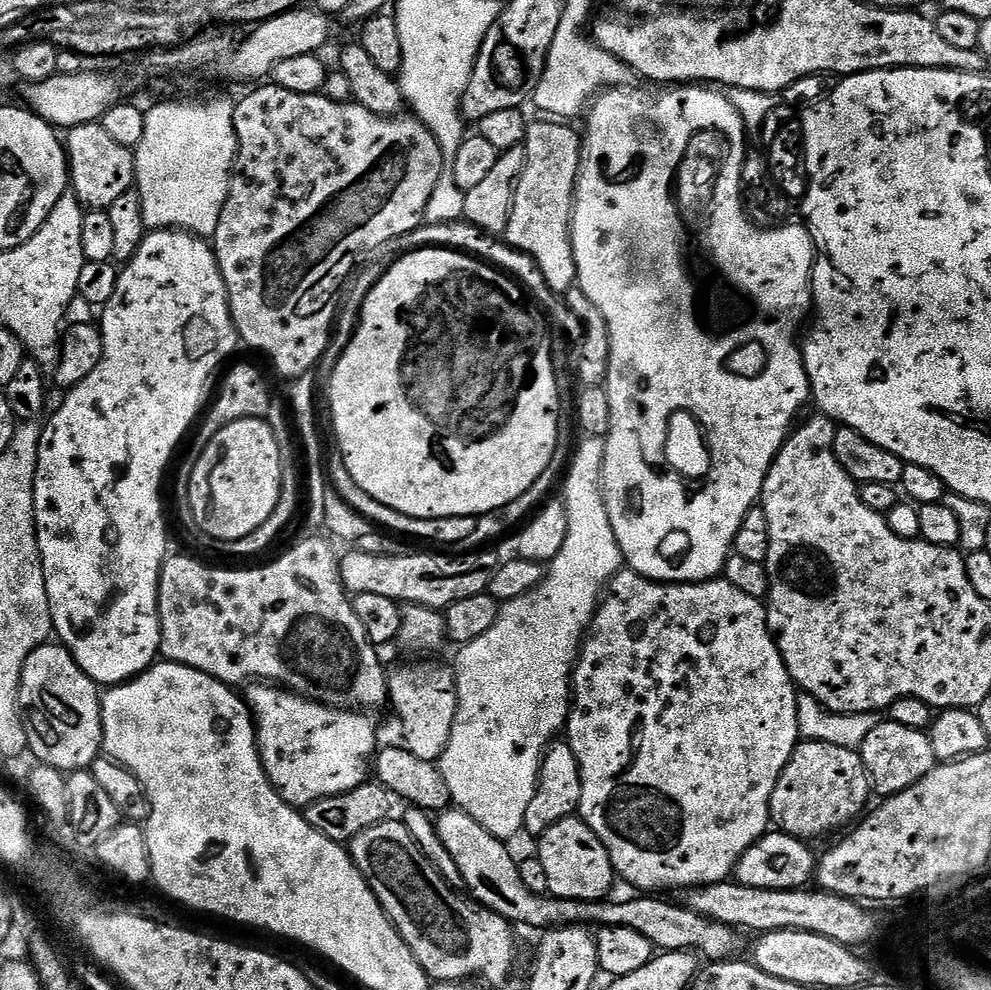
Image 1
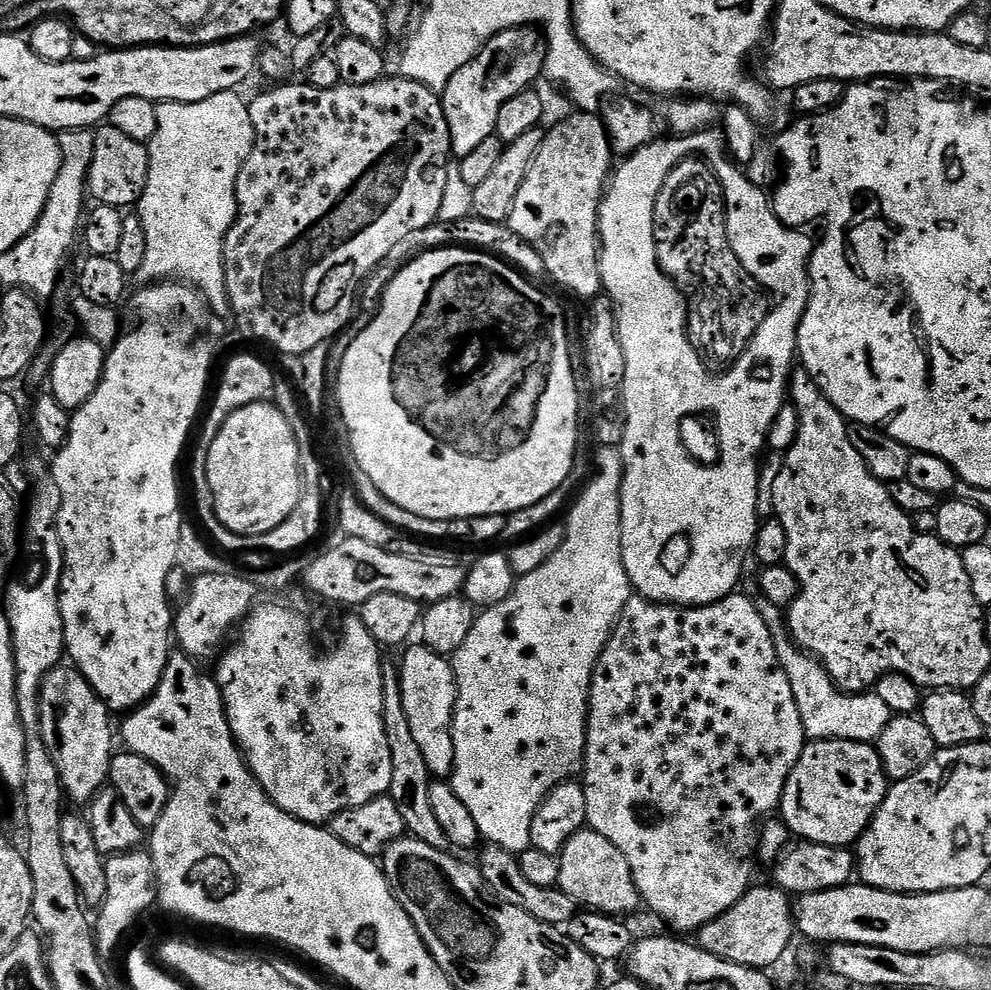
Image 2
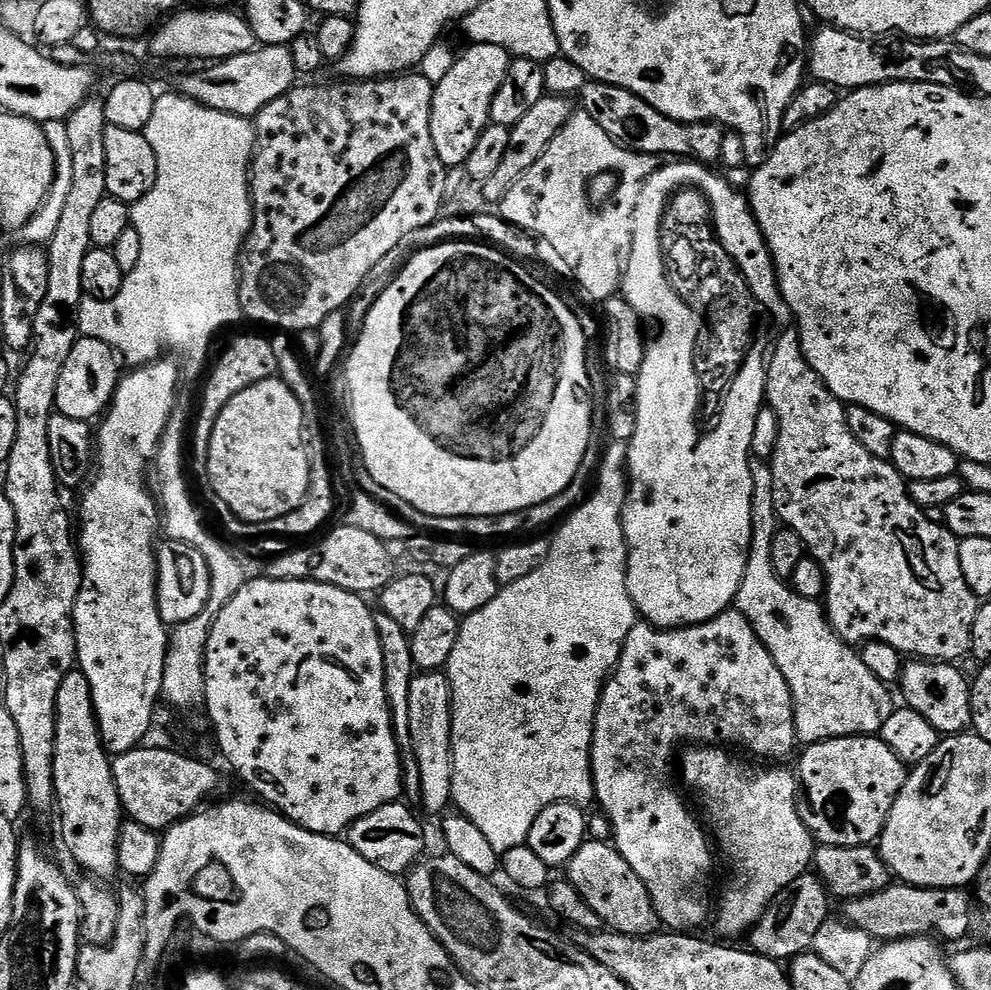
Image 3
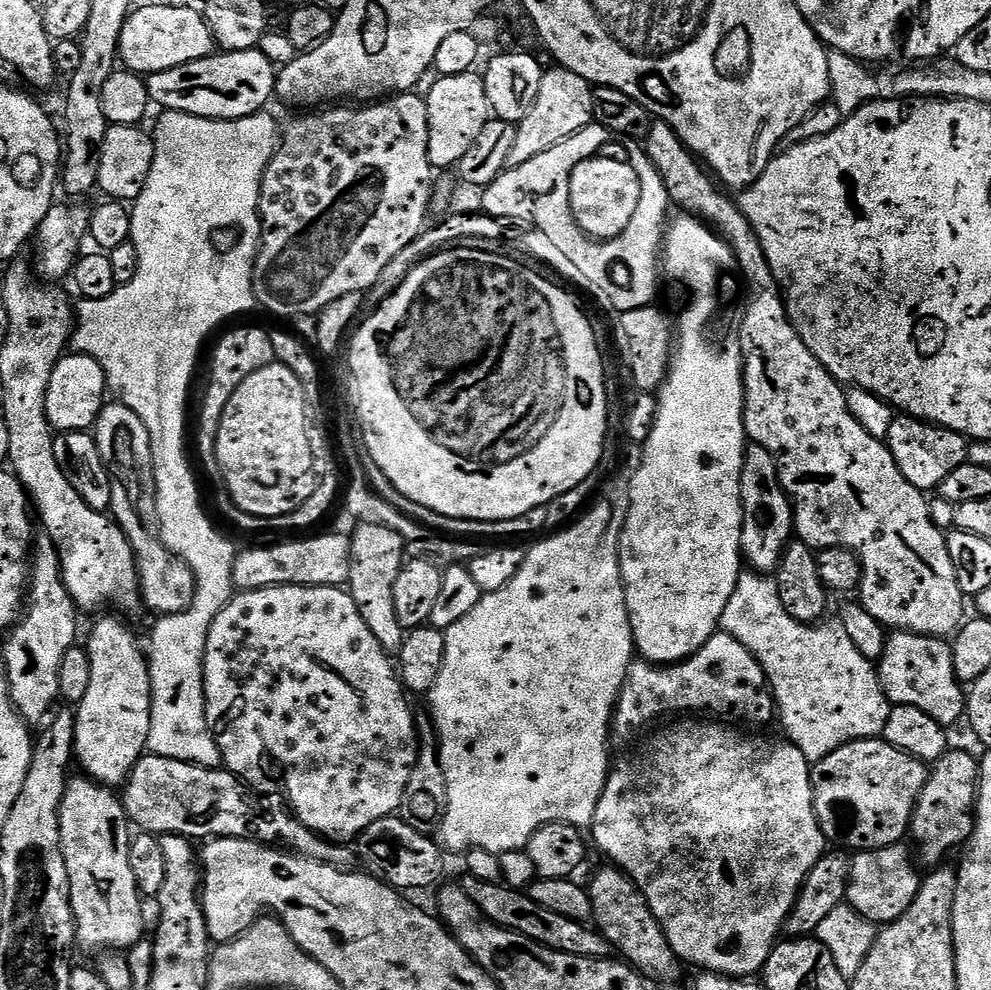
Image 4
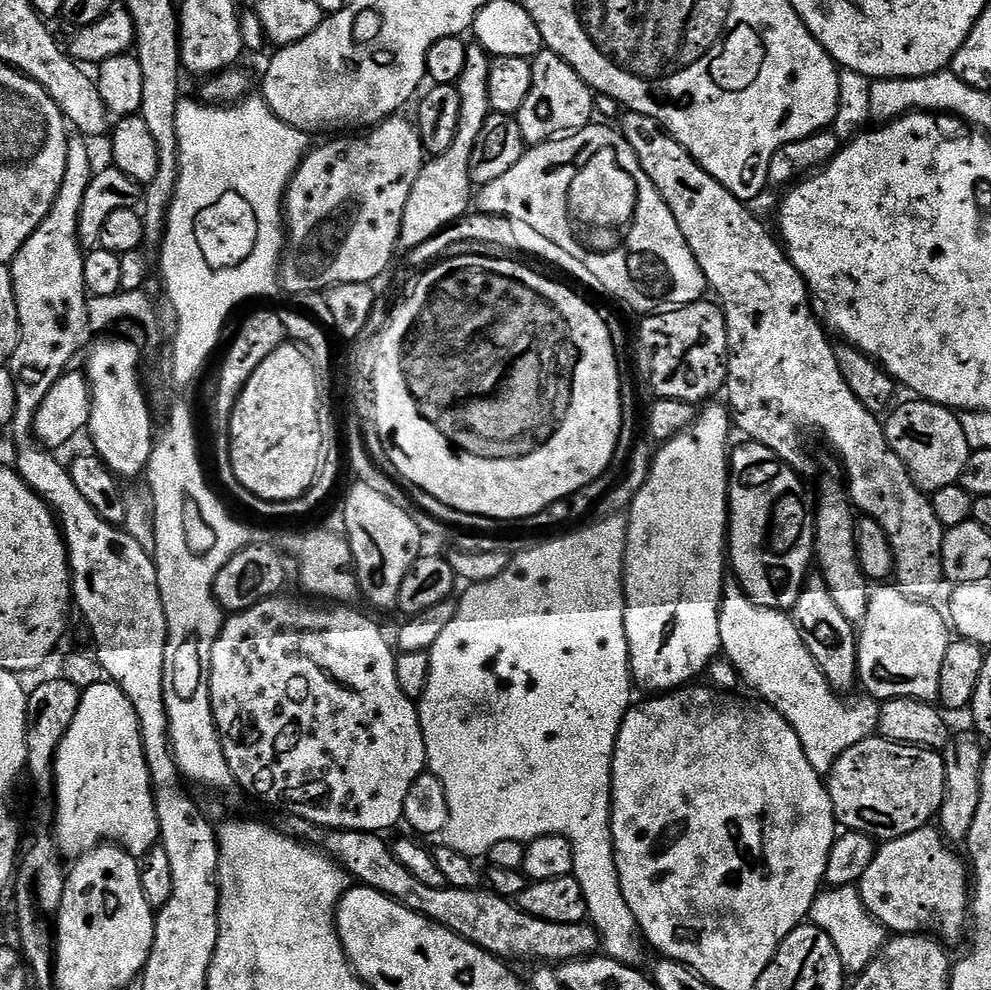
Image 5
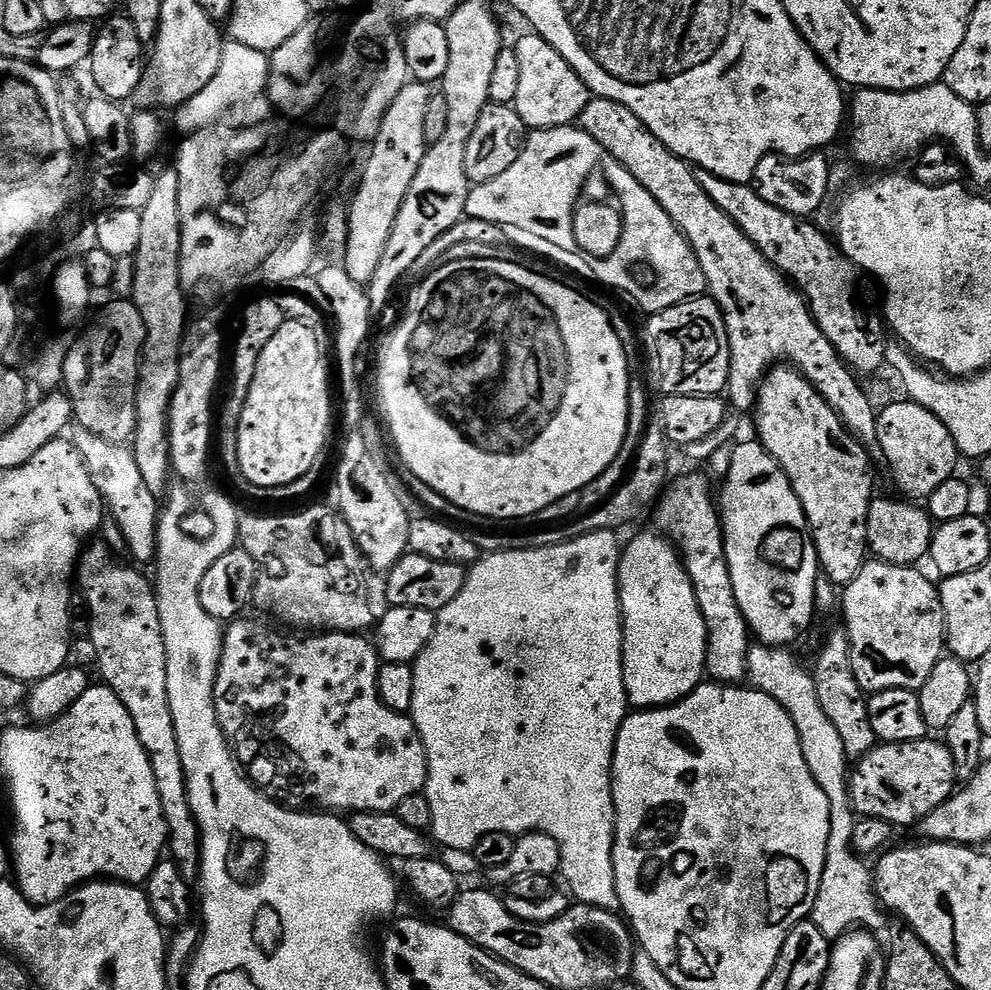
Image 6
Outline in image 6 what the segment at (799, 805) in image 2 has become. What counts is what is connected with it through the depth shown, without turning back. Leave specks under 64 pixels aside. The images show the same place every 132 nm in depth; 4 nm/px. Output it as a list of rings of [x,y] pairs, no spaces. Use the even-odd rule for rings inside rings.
[[[925,738],[905,744],[885,744],[868,752],[850,776],[852,807],[857,817],[885,820],[894,826],[919,825],[957,791],[956,762],[947,744]]]

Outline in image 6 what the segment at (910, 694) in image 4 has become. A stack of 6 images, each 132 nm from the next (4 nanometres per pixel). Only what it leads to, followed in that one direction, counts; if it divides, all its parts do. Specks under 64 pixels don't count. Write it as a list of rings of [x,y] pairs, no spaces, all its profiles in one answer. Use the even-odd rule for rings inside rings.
[[[875,558],[869,559],[862,566],[862,570],[858,570],[858,578],[854,578],[854,582],[848,584],[844,589],[844,624],[843,627],[848,633],[848,641],[850,642],[850,654],[852,655],[852,669],[858,678],[858,686],[862,686],[862,690],[866,693],[881,692],[882,690],[910,690],[919,693],[922,686],[926,686],[926,678],[930,678],[930,674],[934,670],[934,666],[938,666],[938,662],[943,660],[946,655],[946,633],[944,631],[944,611],[942,610],[942,602],[940,601],[940,589],[935,583],[931,584],[926,577],[920,573],[921,569],[916,566],[903,568],[902,566],[894,566],[887,564],[884,560]]]

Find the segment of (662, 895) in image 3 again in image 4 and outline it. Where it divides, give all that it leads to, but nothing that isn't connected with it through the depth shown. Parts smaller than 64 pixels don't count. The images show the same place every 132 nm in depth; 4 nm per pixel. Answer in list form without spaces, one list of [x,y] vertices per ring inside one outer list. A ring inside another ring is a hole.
[[[723,630],[710,637],[706,646],[699,648],[693,656],[676,664],[652,664],[643,658],[633,659],[612,717],[612,736],[628,740],[651,720],[672,716],[675,712],[707,714],[732,722],[745,720],[748,724],[768,724],[771,720],[773,723],[777,715],[776,699],[772,697],[762,666],[738,638]]]

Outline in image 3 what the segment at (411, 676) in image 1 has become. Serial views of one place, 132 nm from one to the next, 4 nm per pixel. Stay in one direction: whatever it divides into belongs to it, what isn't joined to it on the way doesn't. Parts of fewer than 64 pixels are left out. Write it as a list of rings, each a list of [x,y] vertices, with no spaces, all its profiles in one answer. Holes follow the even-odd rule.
[[[443,671],[420,672],[410,682],[410,738],[420,770],[419,803],[424,803],[430,815],[439,817],[449,811],[454,782],[452,691]]]

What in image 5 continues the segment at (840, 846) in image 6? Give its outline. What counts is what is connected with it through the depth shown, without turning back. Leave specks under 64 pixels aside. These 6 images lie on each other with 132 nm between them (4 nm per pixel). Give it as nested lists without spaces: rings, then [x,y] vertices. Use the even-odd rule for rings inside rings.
[[[735,578],[724,581],[724,598],[720,602],[720,650],[723,659],[736,668],[741,681],[745,685],[748,683],[763,703],[778,710],[778,714],[782,714],[782,718],[794,726],[794,734],[798,734],[798,742],[802,742],[802,750],[806,750],[806,762],[810,762],[816,772],[829,772],[834,762],[842,758],[846,750],[850,750],[850,746],[858,746],[858,742],[867,740],[879,729],[880,704],[871,698],[844,700],[848,698],[833,692],[818,662],[814,662],[810,650],[806,650],[806,642],[802,642],[802,634],[798,634],[791,615],[779,612],[777,608],[758,606],[745,594],[744,587]],[[829,887],[821,891],[812,904],[811,923],[826,934],[830,934],[830,942],[834,942],[834,950],[838,950],[838,958],[842,958],[845,973],[859,974],[870,961],[884,949],[886,929],[866,910],[860,897],[859,887]]]

